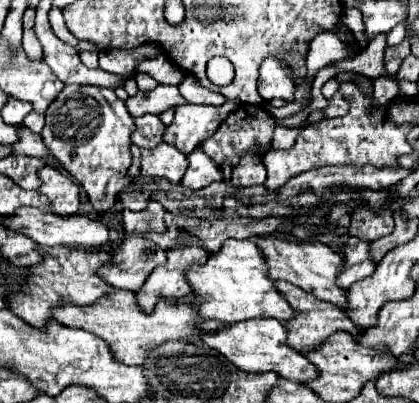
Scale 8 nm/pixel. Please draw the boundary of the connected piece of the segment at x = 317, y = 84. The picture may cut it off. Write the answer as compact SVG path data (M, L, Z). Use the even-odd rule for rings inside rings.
M380 34L372 39L368 46L350 60L340 60L334 64L328 64L316 74L316 80L311 86L312 101L304 110L300 110L294 116L278 120L280 126L286 128L296 128L306 122L308 114L314 110L323 110L328 105L328 100L323 96L321 89L330 78L336 78L340 72L354 72L354 74L364 74L368 78L380 78L380 76L390 76L384 68L384 52L387 47L386 35Z

